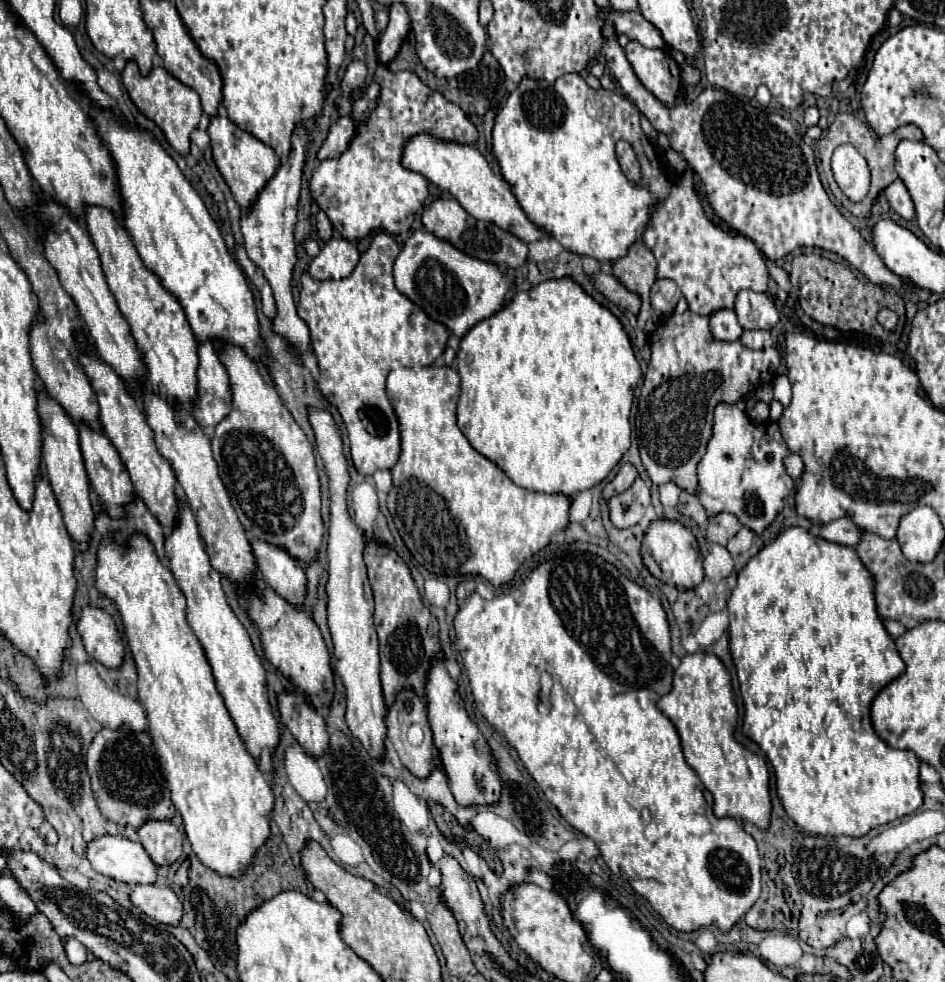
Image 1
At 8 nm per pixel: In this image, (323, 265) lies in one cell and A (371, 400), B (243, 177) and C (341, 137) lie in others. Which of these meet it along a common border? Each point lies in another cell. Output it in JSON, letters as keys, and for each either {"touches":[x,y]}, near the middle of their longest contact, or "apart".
{"A":{"touches":[334,279]},"B":"apart","C":"apart"}

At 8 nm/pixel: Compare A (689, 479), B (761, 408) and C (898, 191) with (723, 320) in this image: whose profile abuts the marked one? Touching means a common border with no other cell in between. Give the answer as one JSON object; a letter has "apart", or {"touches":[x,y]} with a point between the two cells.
{"A":{"touches":[716,337]},"B":"apart","C":"apart"}

